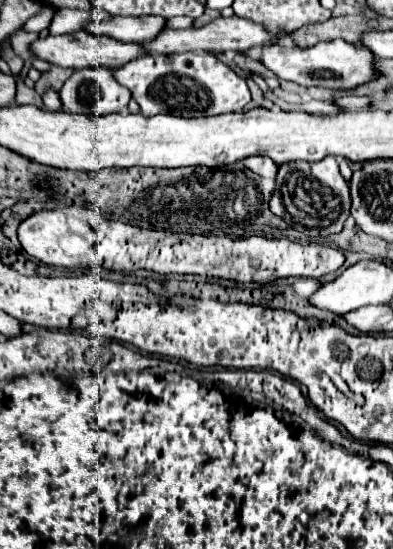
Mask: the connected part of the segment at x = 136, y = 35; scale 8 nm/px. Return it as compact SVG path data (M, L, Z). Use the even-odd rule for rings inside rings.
M116 16L114 20L108 20L106 24L92 20L86 28L98 36L102 34L102 36L110 36L122 42L148 44L154 38L158 38L162 30L166 30L166 22L168 20L162 16L138 16L138 18Z

